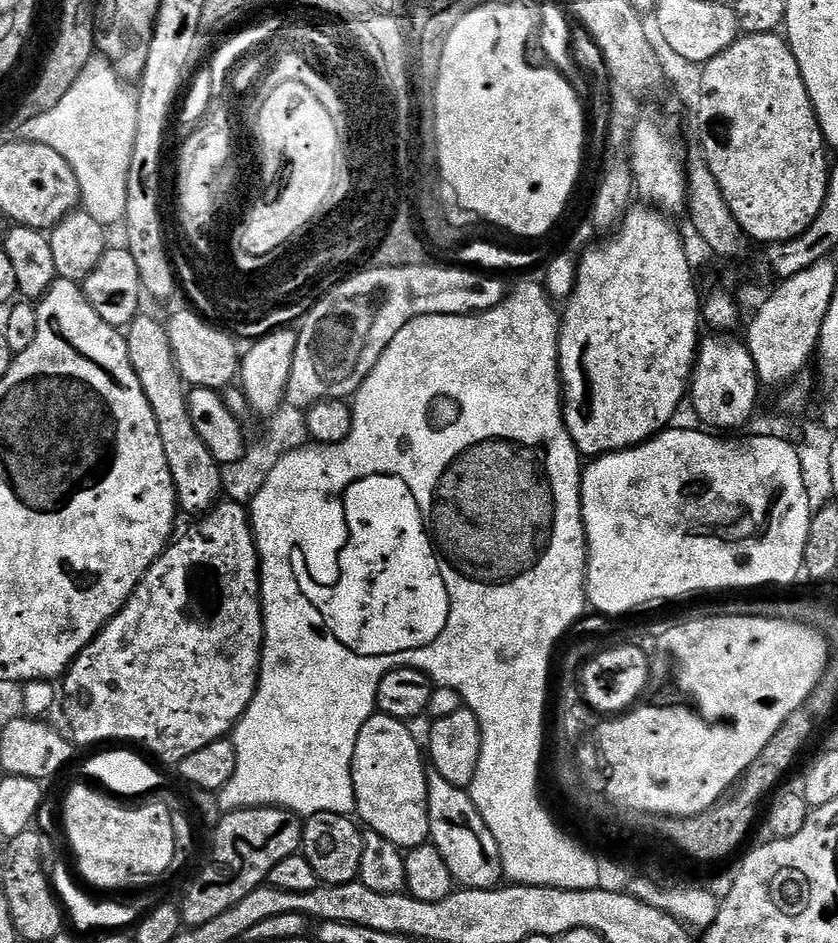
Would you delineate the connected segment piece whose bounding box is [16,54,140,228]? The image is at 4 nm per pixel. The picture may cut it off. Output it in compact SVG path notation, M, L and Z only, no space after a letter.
M93 55L57 106L27 121L16 132L17 139L49 145L70 163L75 177L78 178L84 210L105 228L111 228L114 224L121 225L124 221L126 203L129 202L129 170L134 144L137 142L139 95L134 90L128 90L123 83L125 81L106 56Z

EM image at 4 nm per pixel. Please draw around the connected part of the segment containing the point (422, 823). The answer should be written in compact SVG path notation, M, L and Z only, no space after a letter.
M372 715L362 726L358 742L354 746L352 759L352 785L356 799L355 815L365 829L376 832L382 838L394 842L401 850L417 848L420 844L429 843L430 818L428 817L428 773L426 756L422 744L416 741L409 725L403 720L389 716Z

